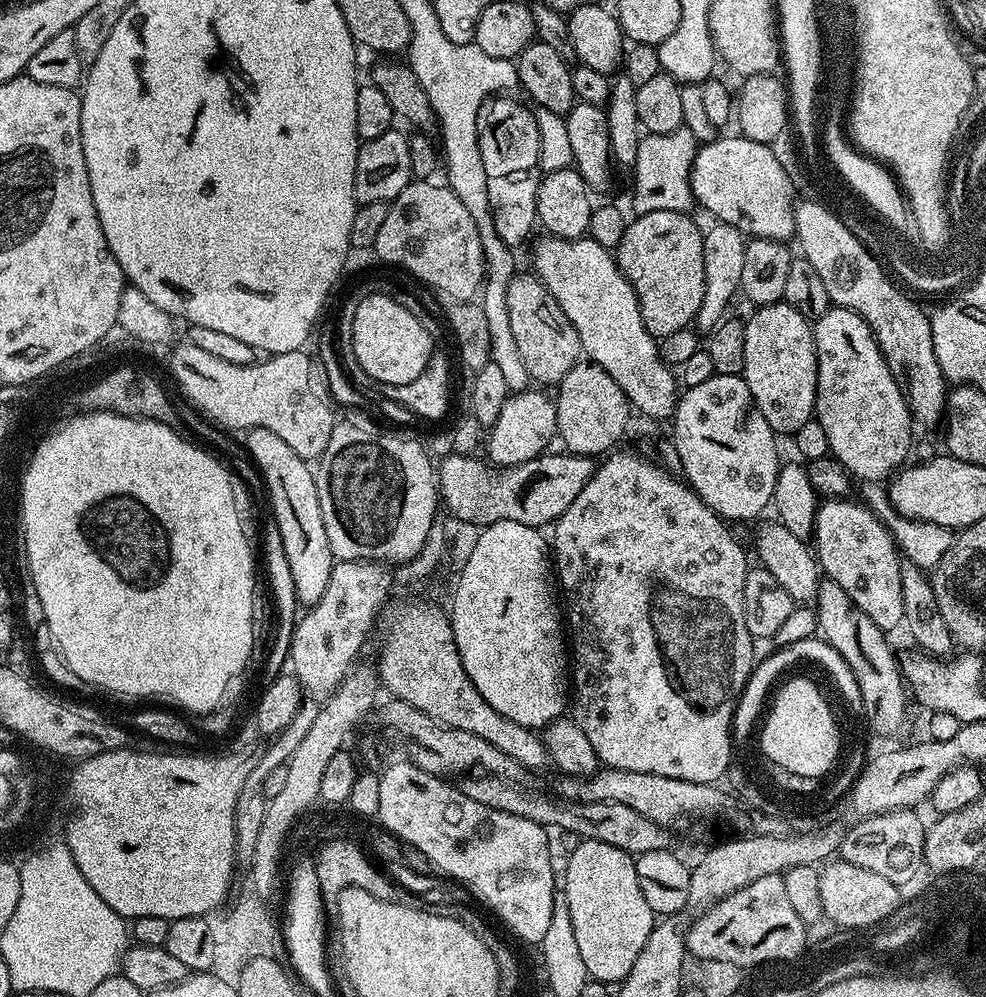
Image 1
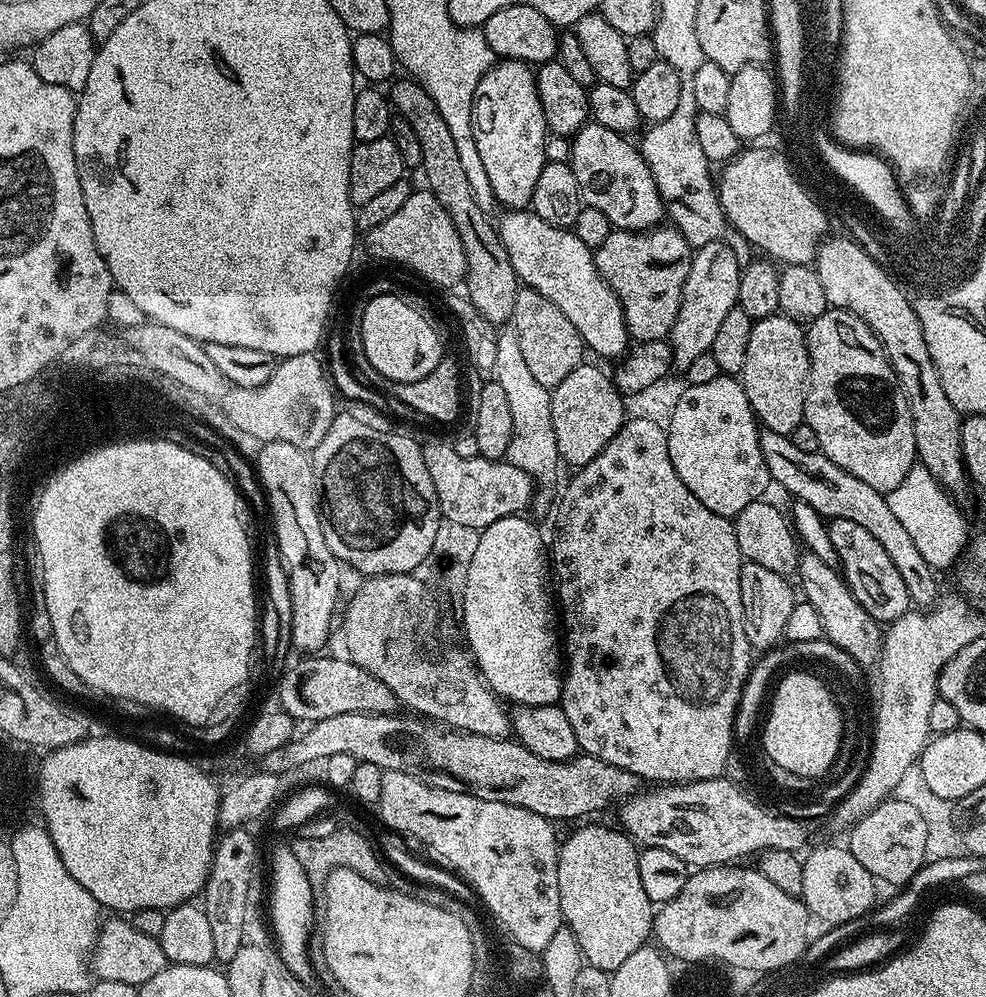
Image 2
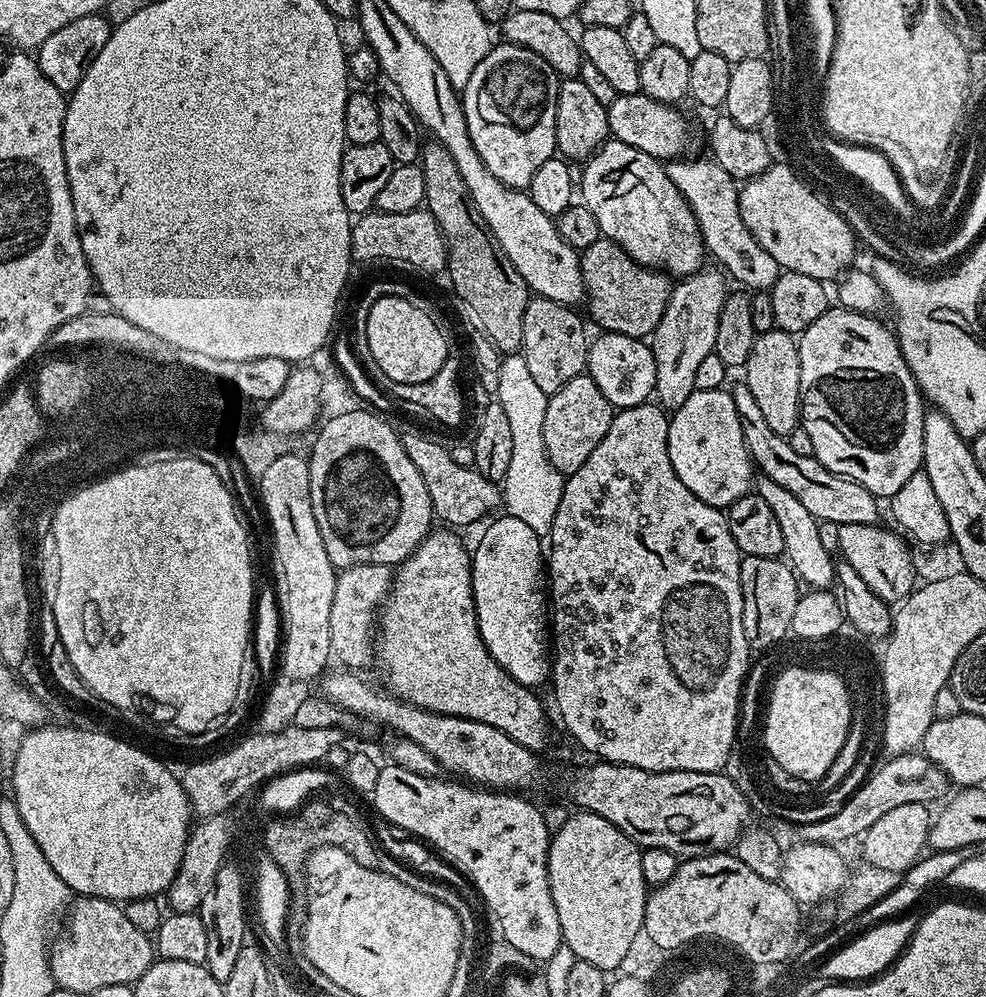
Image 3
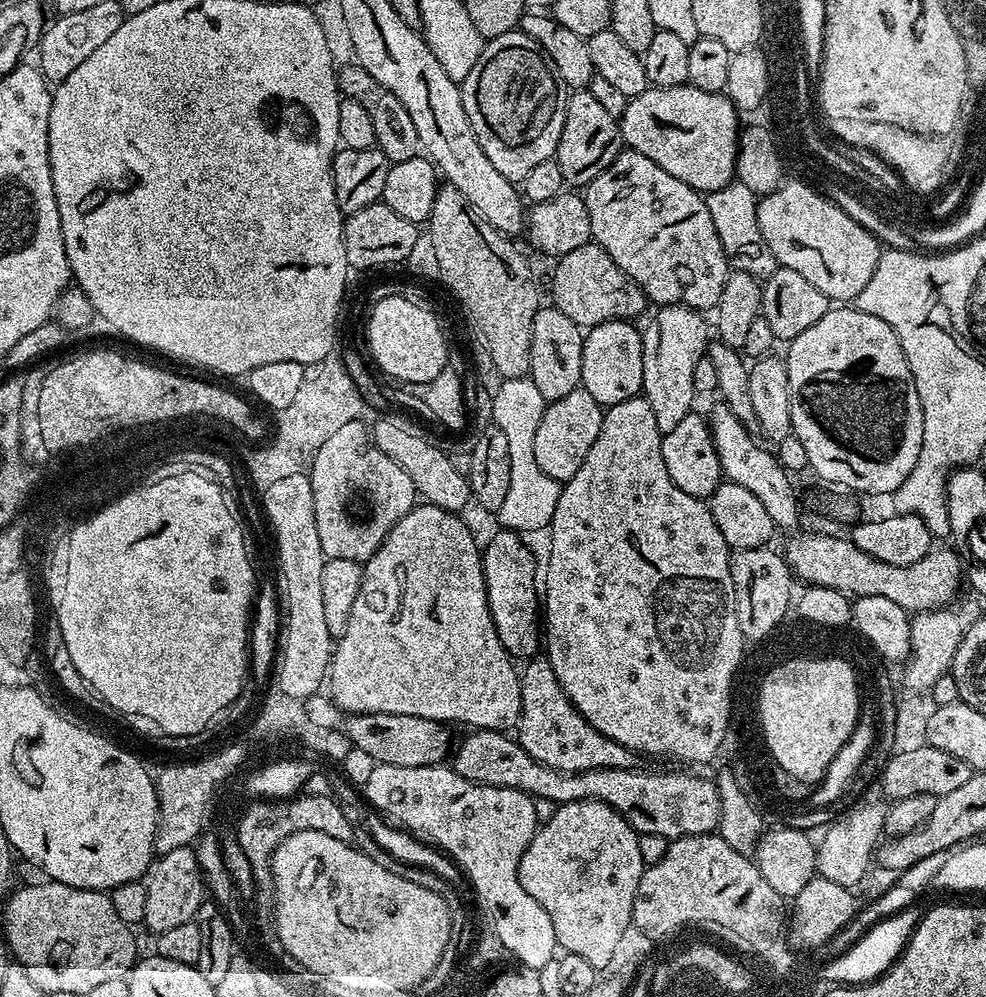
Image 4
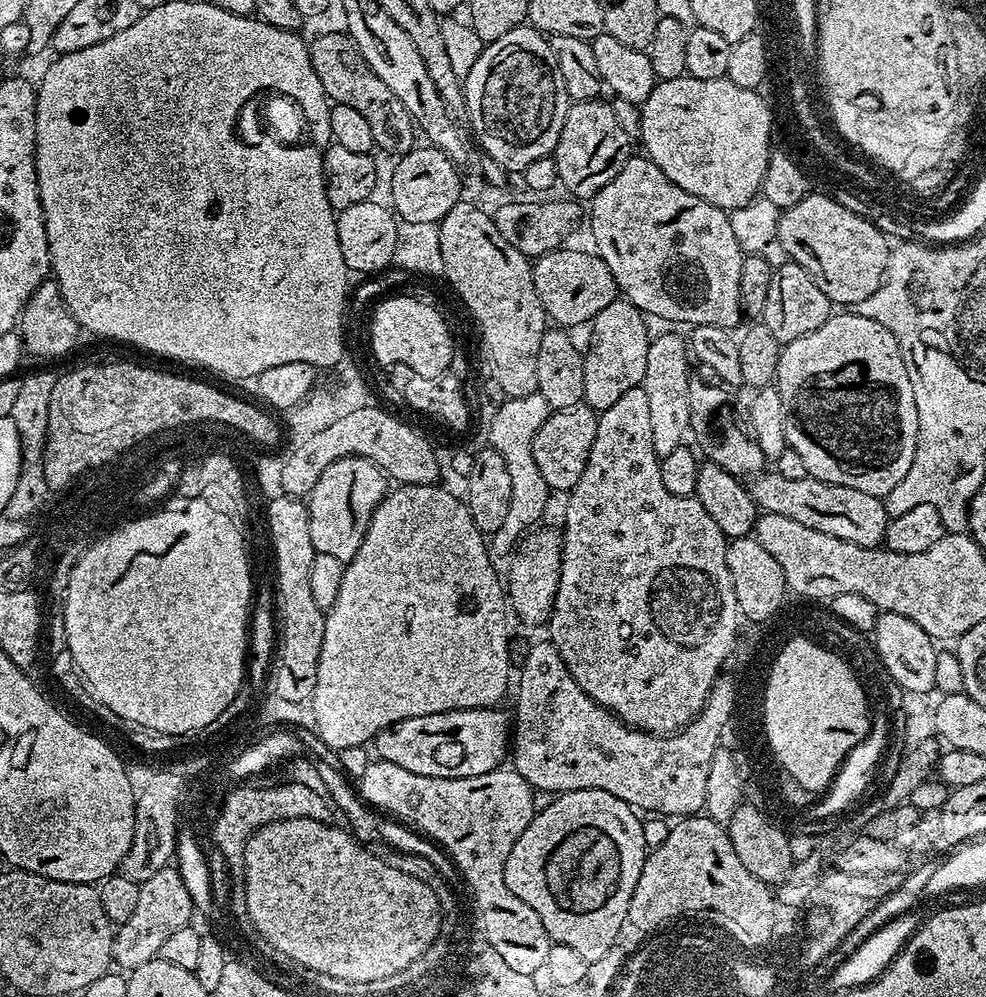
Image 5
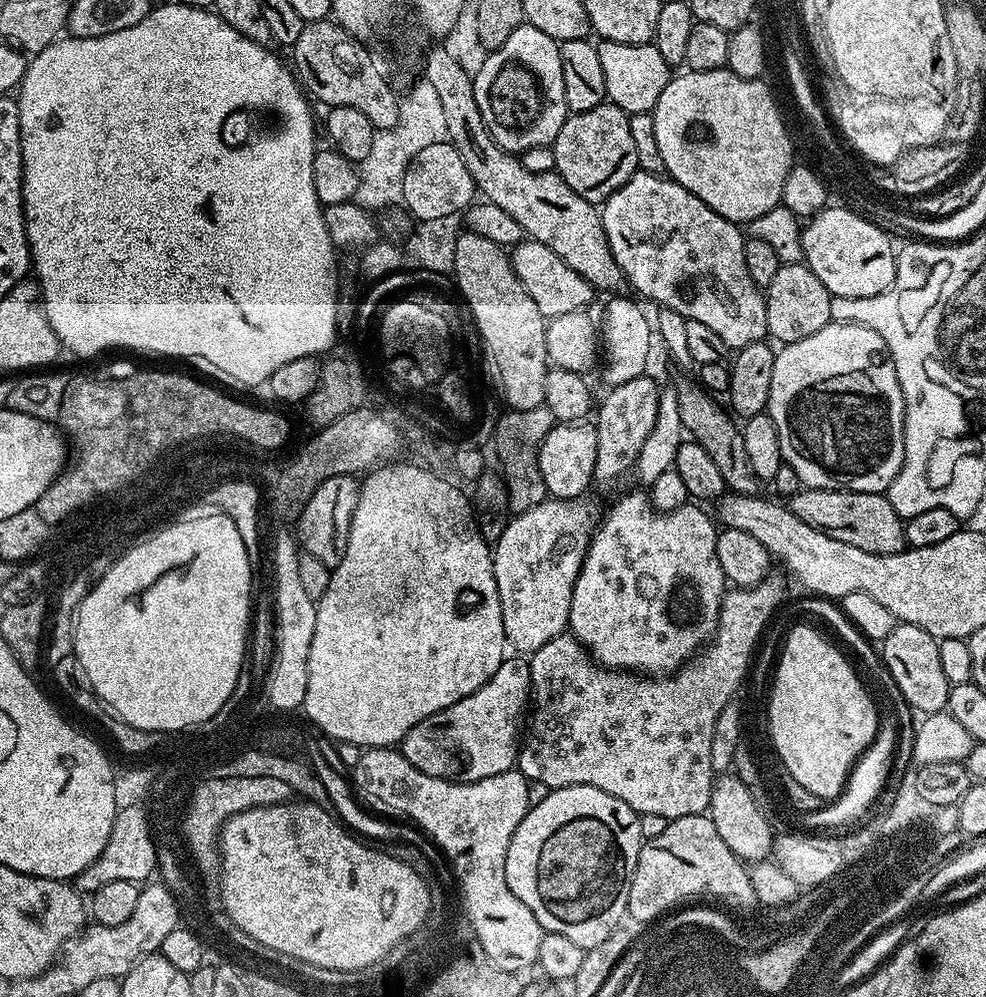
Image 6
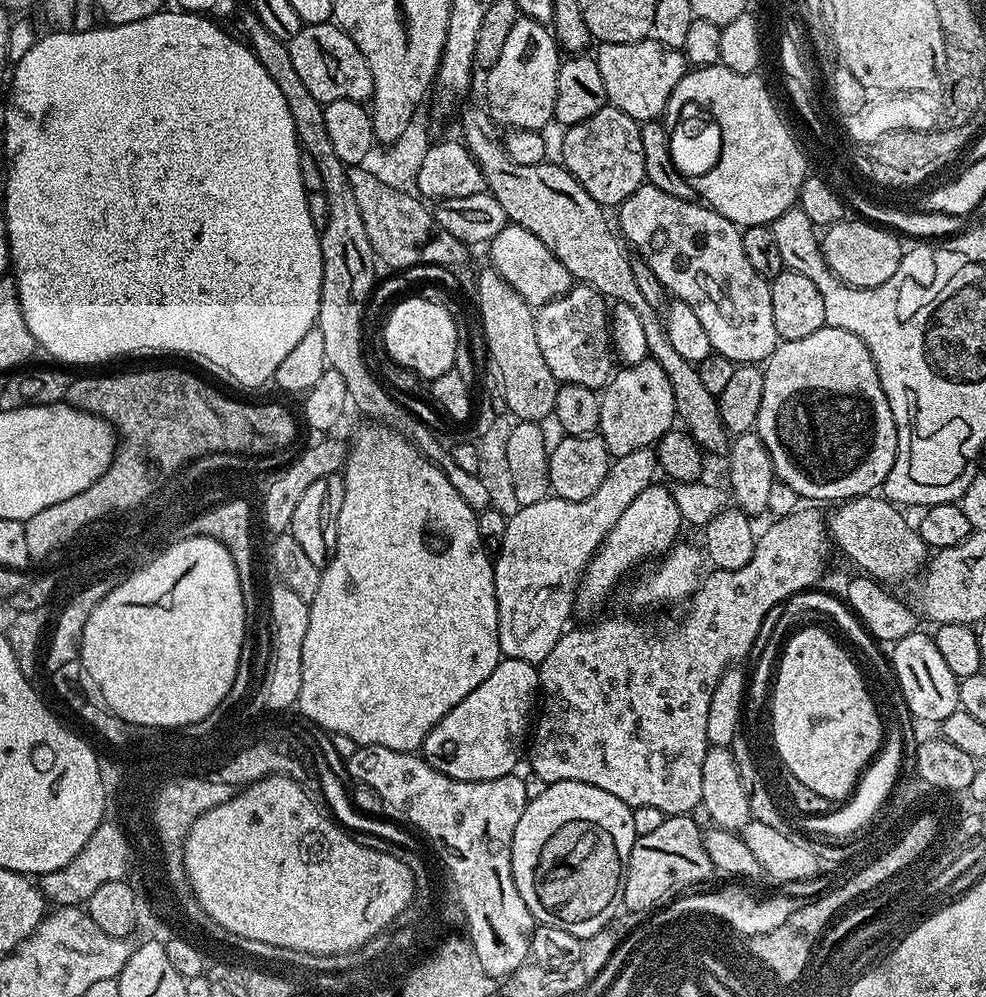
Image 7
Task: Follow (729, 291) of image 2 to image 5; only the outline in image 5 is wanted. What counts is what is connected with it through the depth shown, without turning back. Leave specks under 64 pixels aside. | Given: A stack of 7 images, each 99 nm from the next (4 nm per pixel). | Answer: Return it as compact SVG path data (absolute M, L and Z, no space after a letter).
M664 332L661 336L653 335L649 342L649 354L646 359L646 372L642 387L650 405L650 438L654 454L663 458L678 450L684 443L684 435L690 432L690 348L680 336Z

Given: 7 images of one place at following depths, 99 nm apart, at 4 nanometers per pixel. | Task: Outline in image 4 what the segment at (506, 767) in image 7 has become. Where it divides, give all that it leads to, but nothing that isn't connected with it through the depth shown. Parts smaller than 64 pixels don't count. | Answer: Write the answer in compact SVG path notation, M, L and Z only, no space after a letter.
M320 692L305 700L304 706L311 724L328 731L340 732L353 747L365 751L380 764L434 765L443 763L452 748L448 732L450 730L441 721L418 718L416 715L366 715L359 712L346 712L341 710L329 695Z

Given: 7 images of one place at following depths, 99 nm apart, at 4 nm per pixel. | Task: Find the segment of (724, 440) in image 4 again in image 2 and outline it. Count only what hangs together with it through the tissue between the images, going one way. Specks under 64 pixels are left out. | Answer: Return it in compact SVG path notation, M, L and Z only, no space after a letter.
M807 550L800 553L795 575L800 576L799 591L802 596L804 591L803 599L810 606L814 606L814 610L818 610L818 616L822 618L826 639L850 654L861 669L868 670L871 664L873 667L880 658L882 628L878 621L856 601L843 575L837 569L826 566L826 562L821 562L815 554Z

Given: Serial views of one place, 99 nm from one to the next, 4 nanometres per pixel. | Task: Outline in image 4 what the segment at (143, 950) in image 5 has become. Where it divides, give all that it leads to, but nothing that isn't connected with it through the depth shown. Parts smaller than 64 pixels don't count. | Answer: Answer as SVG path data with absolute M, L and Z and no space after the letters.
M195 847L170 850L163 853L147 873L146 918L143 927L149 928L152 934L158 934L162 930L171 930L174 926L182 926L182 922L196 919L198 910L204 903L206 903L206 889Z

